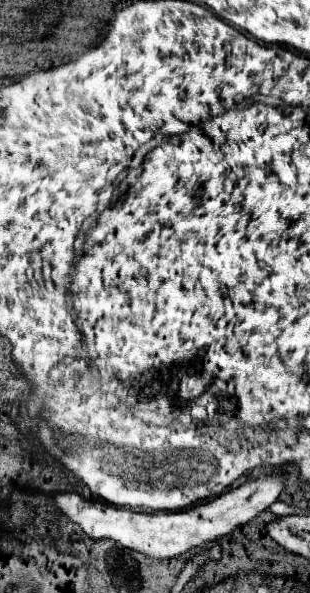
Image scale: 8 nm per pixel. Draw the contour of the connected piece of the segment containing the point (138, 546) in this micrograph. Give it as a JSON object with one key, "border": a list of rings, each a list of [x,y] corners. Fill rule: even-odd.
{"border":[[[269,475],[257,481],[249,481],[233,491],[227,491],[219,497],[215,497],[209,503],[195,505],[187,511],[177,513],[139,513],[131,509],[119,509],[101,501],[83,499],[77,493],[57,493],[53,495],[53,507],[59,515],[63,515],[67,521],[81,527],[83,533],[87,533],[91,539],[113,539],[121,543],[123,547],[129,547],[133,551],[139,551],[153,559],[171,559],[177,557],[193,547],[201,547],[205,543],[217,541],[223,535],[229,535],[235,527],[249,523],[253,517],[257,517],[261,511],[265,511],[277,495],[283,491],[281,477]]]}

